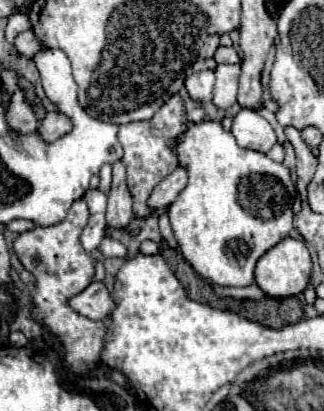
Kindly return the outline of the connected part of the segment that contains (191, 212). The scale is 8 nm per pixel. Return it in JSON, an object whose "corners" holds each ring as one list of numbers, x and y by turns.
{"corners":[[210,120,188,126,182,140,174,144,174,148,178,152,178,162,188,168,188,186,168,210,180,252,210,284,250,286,254,282,256,262,292,230,292,202,296,198,296,188,292,184,290,170,284,164,272,162,266,154,240,148,234,136,226,132,220,122]]}

